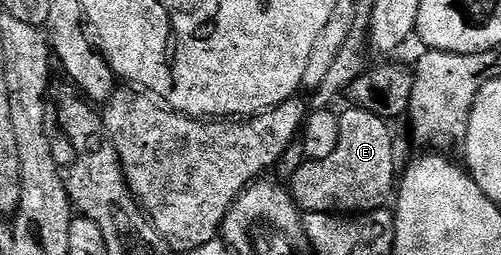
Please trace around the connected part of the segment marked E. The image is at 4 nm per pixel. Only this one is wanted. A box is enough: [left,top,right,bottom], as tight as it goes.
[290,106,398,214]

